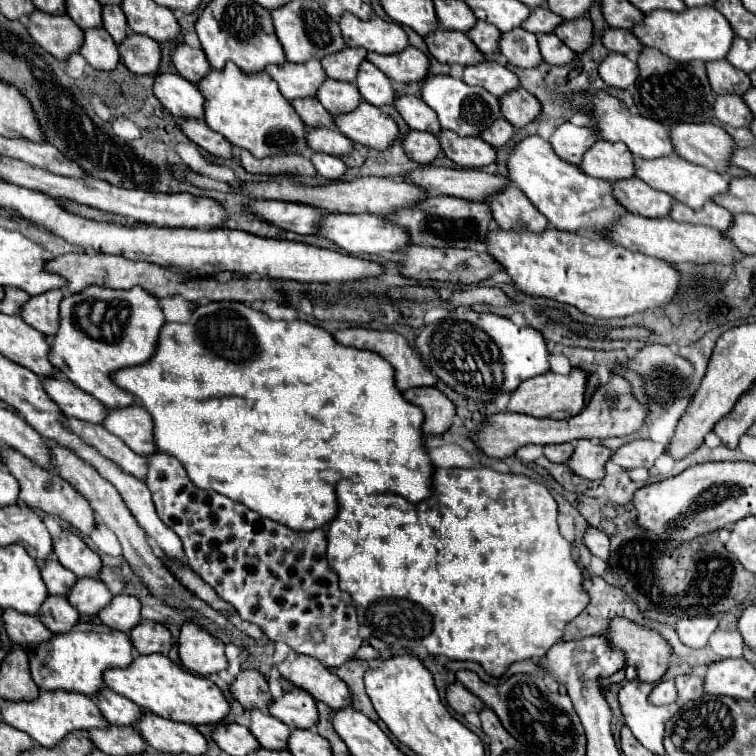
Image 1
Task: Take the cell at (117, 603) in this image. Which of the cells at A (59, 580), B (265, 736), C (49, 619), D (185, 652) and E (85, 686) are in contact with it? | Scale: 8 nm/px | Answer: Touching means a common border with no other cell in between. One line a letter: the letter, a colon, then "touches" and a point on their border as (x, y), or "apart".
A: apart
B: apart
C: apart
D: apart
E: touches (116, 629)

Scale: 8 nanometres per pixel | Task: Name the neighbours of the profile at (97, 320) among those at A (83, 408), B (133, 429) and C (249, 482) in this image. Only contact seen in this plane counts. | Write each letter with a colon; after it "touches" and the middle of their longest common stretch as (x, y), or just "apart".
A: touches (85, 391)
B: touches (123, 407)
C: touches (135, 365)

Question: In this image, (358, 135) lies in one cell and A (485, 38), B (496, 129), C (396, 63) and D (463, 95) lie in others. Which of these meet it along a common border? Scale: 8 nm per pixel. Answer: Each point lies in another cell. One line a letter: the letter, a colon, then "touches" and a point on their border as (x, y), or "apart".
A: apart
B: apart
C: apart
D: apart

